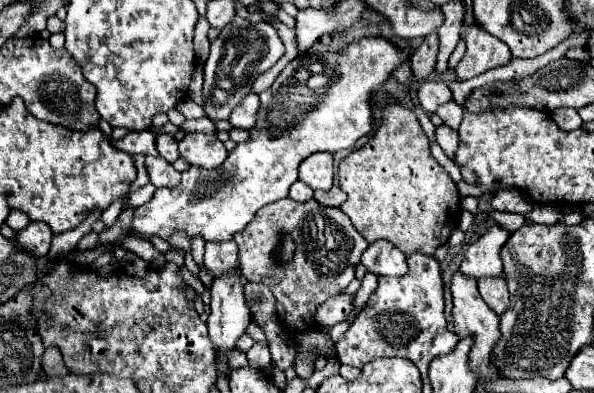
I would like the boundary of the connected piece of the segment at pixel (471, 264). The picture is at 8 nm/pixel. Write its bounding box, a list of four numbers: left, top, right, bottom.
[460,225,510,279]

